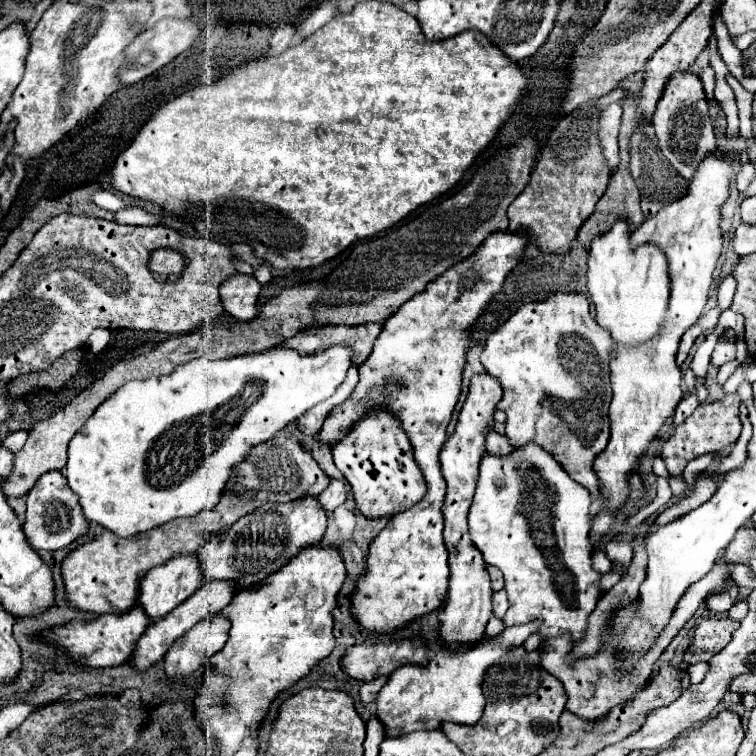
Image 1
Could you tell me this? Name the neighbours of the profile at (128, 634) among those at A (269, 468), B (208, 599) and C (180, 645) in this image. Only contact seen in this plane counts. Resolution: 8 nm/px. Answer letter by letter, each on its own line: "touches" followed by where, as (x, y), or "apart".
A: touches (116, 613)
B: touches (139, 638)
C: apart

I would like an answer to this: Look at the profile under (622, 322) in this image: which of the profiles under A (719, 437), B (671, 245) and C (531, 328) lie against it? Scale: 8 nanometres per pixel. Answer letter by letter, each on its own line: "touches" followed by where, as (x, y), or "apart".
A: apart
B: touches (669, 289)
C: touches (605, 329)

